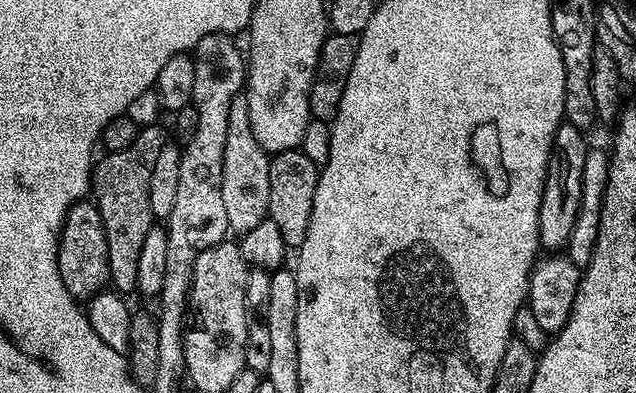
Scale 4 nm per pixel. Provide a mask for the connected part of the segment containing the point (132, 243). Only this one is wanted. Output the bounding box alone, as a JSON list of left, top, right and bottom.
[93,124,169,294]

